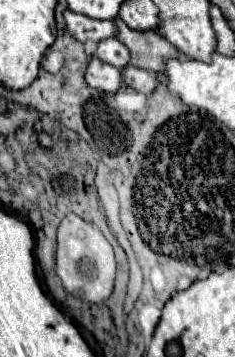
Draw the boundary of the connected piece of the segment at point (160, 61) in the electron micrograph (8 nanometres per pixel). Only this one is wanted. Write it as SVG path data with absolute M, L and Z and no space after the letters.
M116 19L118 25L118 39L130 49L132 53L132 65L138 65L138 69L150 69L156 75L166 73L166 61L170 57L180 57L178 49L170 45L164 37L156 33L140 33L126 27L122 19Z

